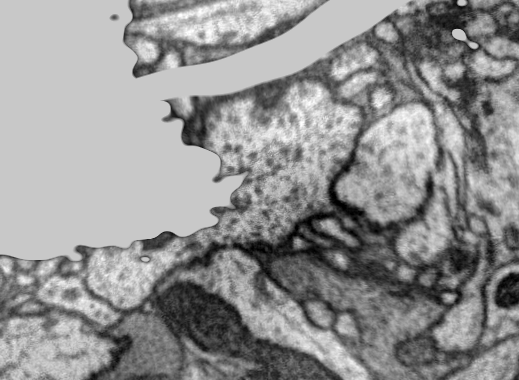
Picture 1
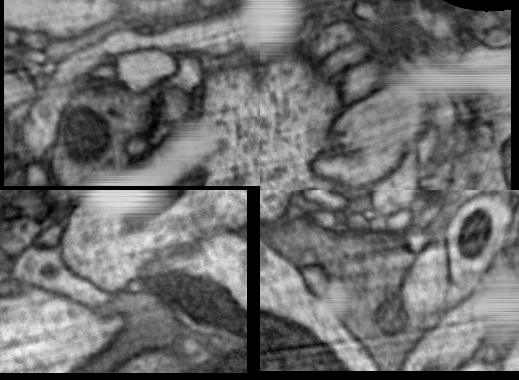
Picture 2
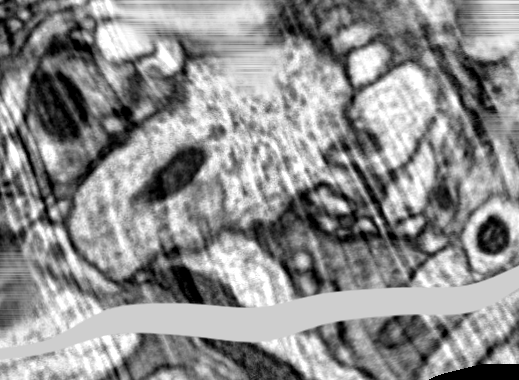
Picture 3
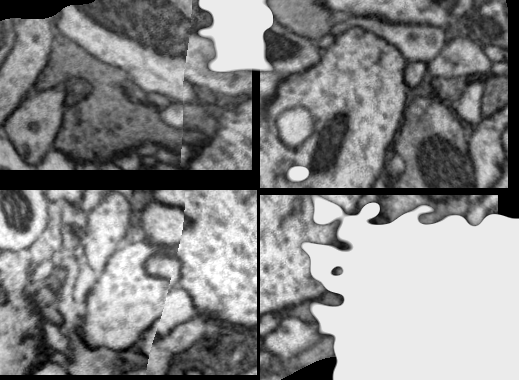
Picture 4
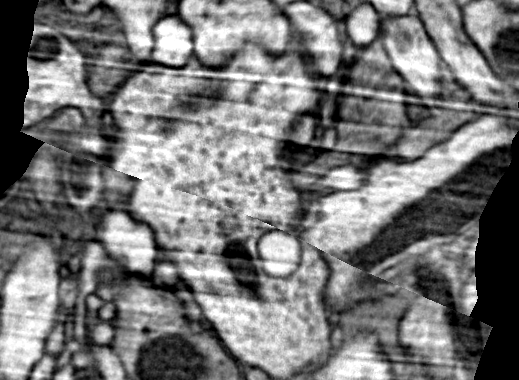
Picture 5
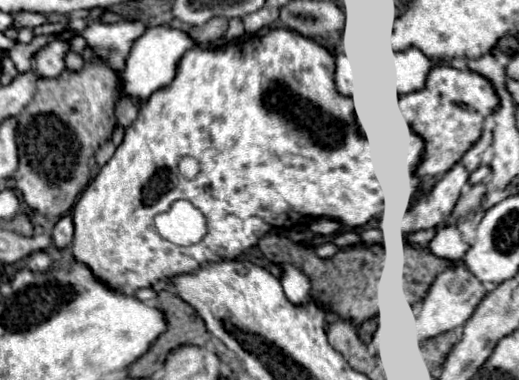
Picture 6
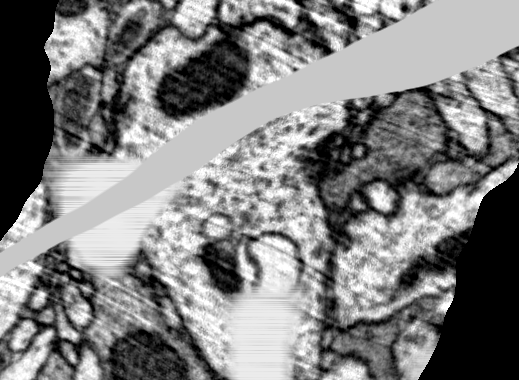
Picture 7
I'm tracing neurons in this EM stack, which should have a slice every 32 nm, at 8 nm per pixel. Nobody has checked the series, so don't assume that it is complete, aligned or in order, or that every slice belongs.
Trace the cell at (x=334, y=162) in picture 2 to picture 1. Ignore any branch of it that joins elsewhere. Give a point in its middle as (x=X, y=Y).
(x=391, y=169)

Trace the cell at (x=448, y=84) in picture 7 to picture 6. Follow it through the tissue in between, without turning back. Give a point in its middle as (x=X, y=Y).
(x=453, y=299)

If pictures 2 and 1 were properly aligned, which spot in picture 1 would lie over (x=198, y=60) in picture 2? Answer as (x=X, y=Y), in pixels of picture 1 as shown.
(x=183, y=49)

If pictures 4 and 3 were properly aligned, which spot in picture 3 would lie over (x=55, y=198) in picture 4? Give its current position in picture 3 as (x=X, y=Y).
(x=451, y=233)

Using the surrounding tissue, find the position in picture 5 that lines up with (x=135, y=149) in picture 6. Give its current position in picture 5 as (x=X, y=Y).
(x=199, y=276)

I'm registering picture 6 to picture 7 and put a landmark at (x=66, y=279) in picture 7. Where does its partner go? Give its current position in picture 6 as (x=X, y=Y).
(x=71, y=36)

